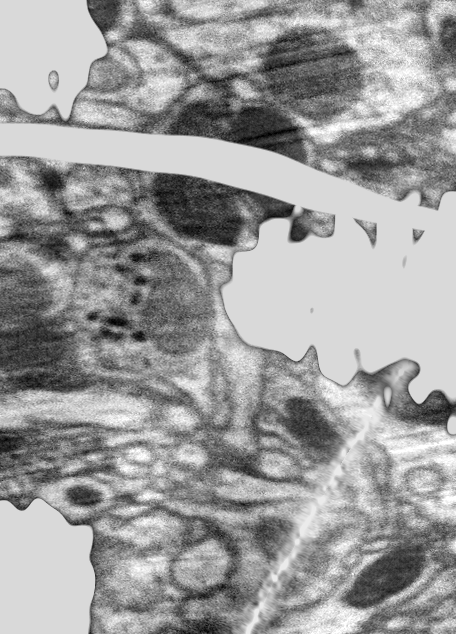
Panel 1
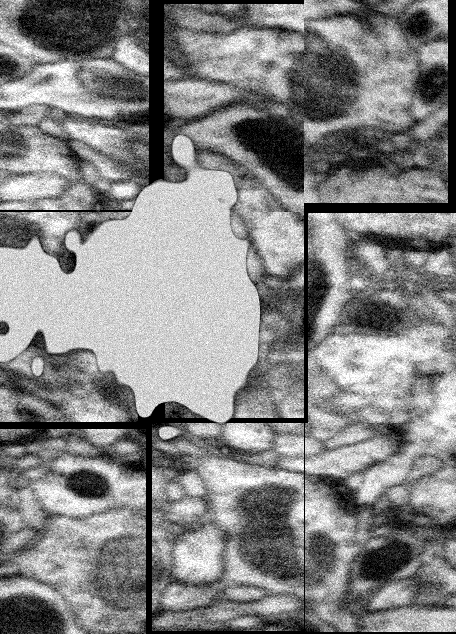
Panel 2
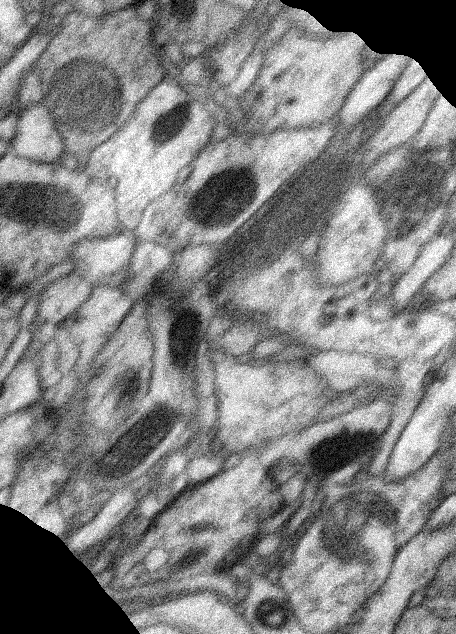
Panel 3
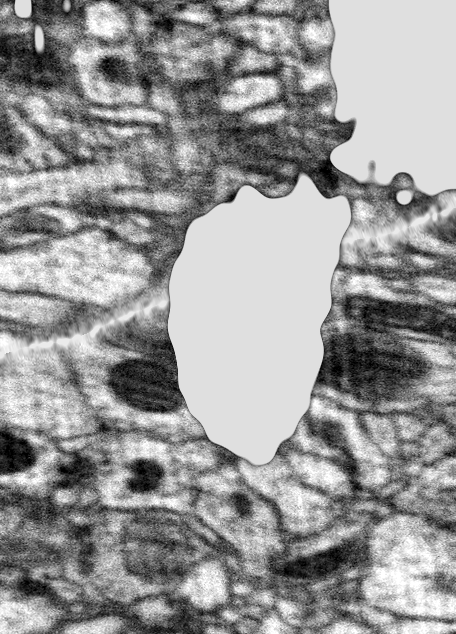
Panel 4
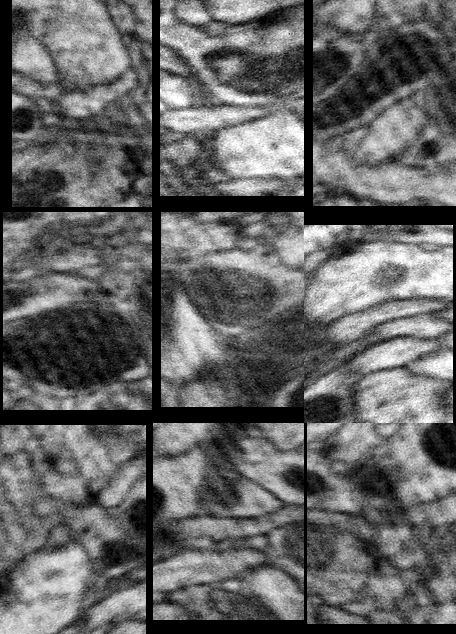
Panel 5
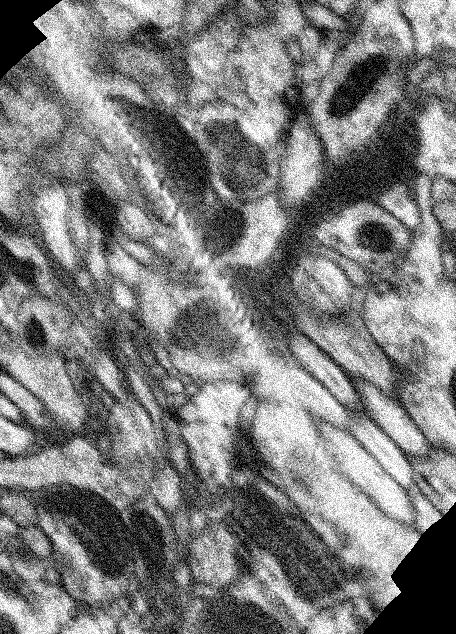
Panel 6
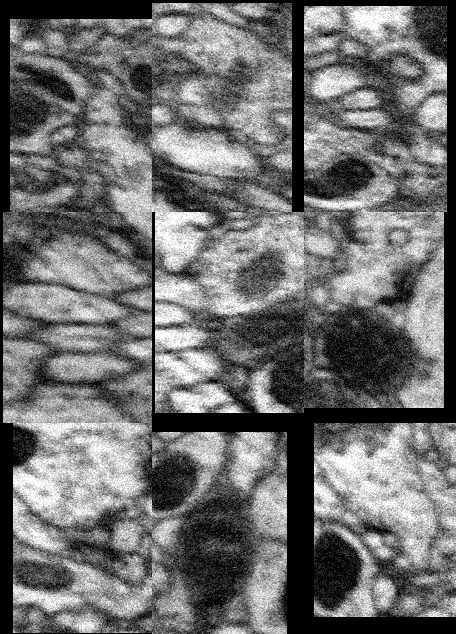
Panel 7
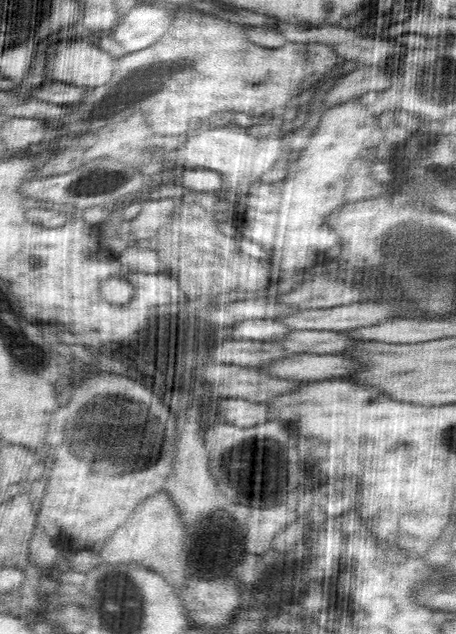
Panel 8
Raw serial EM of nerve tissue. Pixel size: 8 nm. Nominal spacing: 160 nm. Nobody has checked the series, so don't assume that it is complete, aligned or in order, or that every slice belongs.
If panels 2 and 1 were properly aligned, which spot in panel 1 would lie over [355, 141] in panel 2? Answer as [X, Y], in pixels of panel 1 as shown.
[362, 136]

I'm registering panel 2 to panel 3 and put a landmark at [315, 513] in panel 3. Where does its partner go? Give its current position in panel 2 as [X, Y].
[328, 120]

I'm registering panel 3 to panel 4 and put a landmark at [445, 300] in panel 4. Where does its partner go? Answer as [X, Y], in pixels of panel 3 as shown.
[120, 490]

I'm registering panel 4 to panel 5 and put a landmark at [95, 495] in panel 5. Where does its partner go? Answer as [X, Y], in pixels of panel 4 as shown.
[357, 498]

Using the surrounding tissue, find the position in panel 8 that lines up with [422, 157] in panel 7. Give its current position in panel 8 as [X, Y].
[26, 161]

